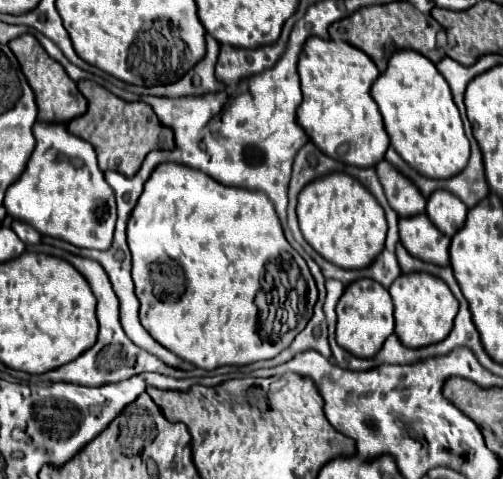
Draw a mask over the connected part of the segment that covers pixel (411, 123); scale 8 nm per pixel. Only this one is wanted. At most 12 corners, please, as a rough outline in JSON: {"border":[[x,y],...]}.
{"border":[[395,51],[371,85],[391,145],[447,179],[469,139],[427,57]]}

